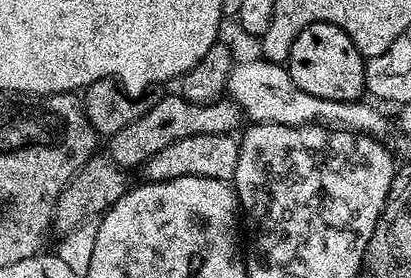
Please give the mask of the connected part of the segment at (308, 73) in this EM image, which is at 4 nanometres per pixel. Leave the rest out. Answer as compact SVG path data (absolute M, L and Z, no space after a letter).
M318 21L302 29L297 39L293 39L285 68L301 91L321 99L357 101L364 96L367 87L367 67L361 51L357 51L357 47L353 47L353 39L349 39L349 35L345 35L345 31L333 23Z

